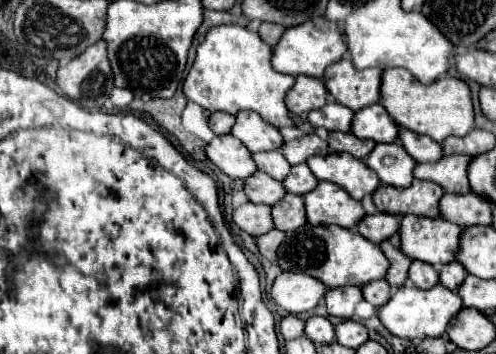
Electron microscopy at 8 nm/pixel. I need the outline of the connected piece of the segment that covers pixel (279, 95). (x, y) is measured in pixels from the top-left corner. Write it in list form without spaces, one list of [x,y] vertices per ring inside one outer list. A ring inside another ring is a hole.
[[[239,25],[213,27],[197,47],[197,57],[183,83],[183,93],[189,101],[195,101],[207,111],[225,111],[237,115],[237,111],[249,109],[259,113],[267,123],[275,127],[293,127],[285,107],[285,95],[295,79],[277,73],[271,67],[271,53],[273,49],[259,41],[255,31]]]

